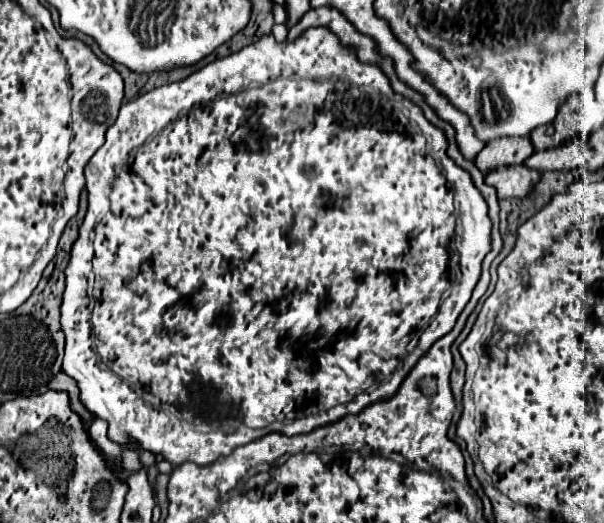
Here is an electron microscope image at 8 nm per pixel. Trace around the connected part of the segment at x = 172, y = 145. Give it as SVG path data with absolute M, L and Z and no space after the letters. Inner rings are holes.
M309 28L295 42L277 44L271 34L263 36L259 42L207 64L181 82L165 84L121 106L115 124L107 128L105 144L85 166L87 216L79 228L79 238L73 244L71 260L65 270L67 286L61 306L61 326L65 332L63 370L79 382L81 402L87 410L109 422L109 438L113 442L123 444L125 438L131 436L141 444L141 448L153 454L163 454L163 458L173 466L187 460L203 466L211 464L219 456L231 454L235 446L247 444L267 432L286 436L311 432L315 426L335 422L345 414L357 414L371 402L393 396L429 346L453 330L457 316L469 302L475 282L479 280L481 262L491 250L491 220L487 216L487 204L481 192L473 186L471 176L455 166L450 157L447 158L448 144L444 132L423 118L415 104L395 106L395 100L401 102L401 96L393 94L387 76L375 64L357 62L353 50L341 46L329 28ZM327 78L343 80L337 82L343 92L345 106L345 112L339 114L339 118L335 118L331 110L323 110L323 106L327 106L327 98L323 98L319 90L327 90L327 86L323 86ZM453 200L459 208L459 220L463 226L457 246L461 270L459 282L453 282L449 274L455 230ZM139 274L143 274L143 314L139 314Z

